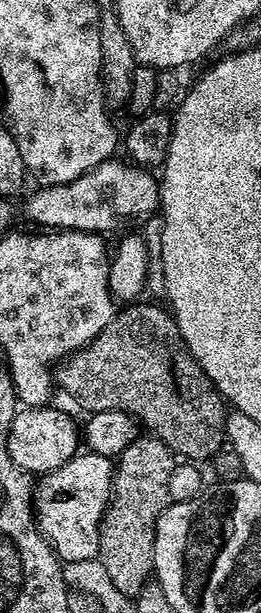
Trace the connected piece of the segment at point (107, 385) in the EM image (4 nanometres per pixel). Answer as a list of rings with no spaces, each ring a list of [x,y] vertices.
[[[135,301],[124,309],[116,310],[113,321],[109,325],[105,325],[105,329],[101,329],[101,333],[97,333],[97,337],[93,342],[85,344],[80,351],[74,351],[73,354],[68,355],[67,358],[59,360],[57,366],[53,371],[53,379],[56,384],[63,386],[63,391],[71,399],[76,399],[81,406],[84,407],[84,412],[90,413],[92,411],[104,411],[105,409],[121,409],[125,413],[135,416],[140,424],[143,423],[148,427],[150,434],[163,442],[163,444],[170,449],[176,456],[182,457],[187,461],[200,461],[199,459],[209,460],[215,457],[220,450],[225,446],[227,438],[227,416],[229,414],[228,408],[225,406],[225,400],[220,395],[218,389],[214,387],[209,381],[209,377],[201,369],[198,361],[191,356],[189,349],[185,345],[185,341],[181,337],[181,333],[175,324],[175,316],[171,314],[170,310],[159,307],[154,307],[151,303],[143,303],[144,301]]]

